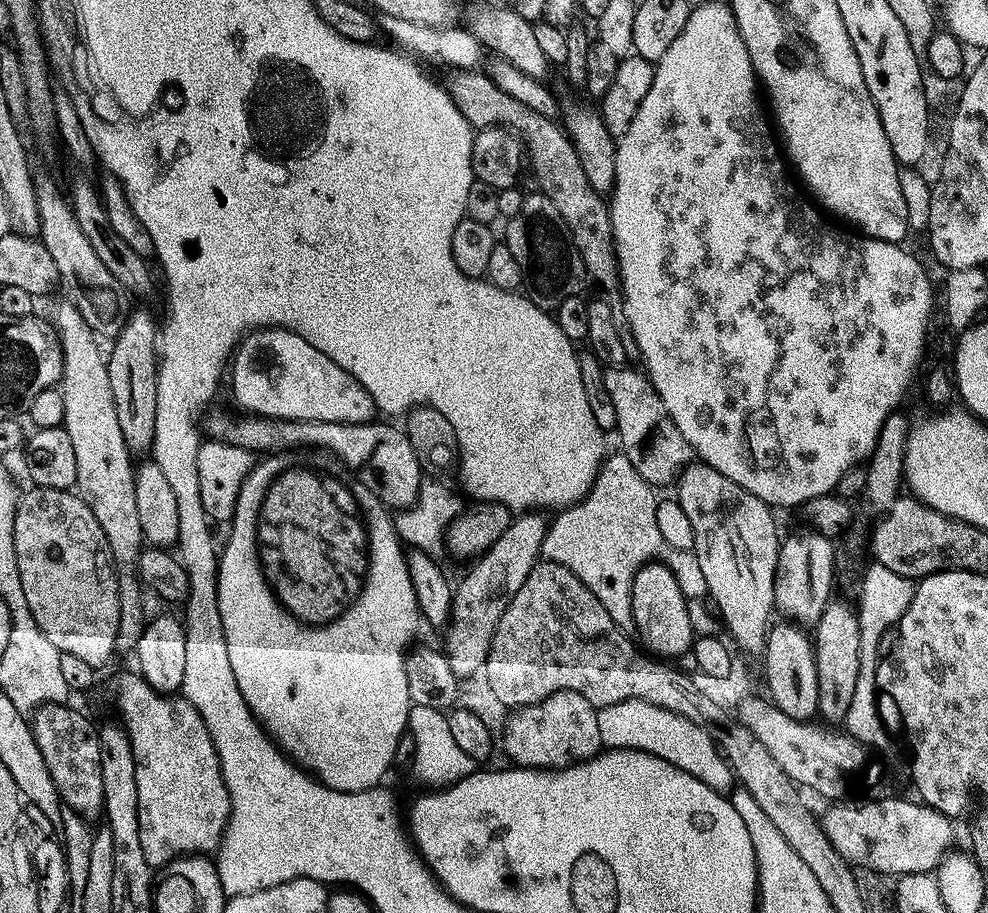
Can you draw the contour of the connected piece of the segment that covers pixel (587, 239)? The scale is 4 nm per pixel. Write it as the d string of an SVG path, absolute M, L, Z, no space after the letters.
M456 70L446 80L446 87L454 106L473 129L502 127L516 133L520 137L527 159L532 164L532 172L536 175L539 191L562 214L562 222L570 226L570 234L574 238L574 246L582 258L587 275L601 288L603 300L610 306L614 314L614 326L618 326L618 334L622 338L622 346L629 358L639 357L638 342L630 330L630 318L626 318L624 305L624 289L620 287L620 263L616 257L616 243L612 229L612 214L607 199L586 179L586 170L582 170L582 162L578 162L576 147L572 144L568 133L555 119L543 117L535 110L530 110L525 103L518 102L511 94L506 94L501 86L495 84L487 71Z

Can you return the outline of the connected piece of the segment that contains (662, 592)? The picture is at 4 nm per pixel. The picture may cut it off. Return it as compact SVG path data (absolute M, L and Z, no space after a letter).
M659 562L642 565L638 574L634 574L630 613L632 612L632 624L636 627L635 635L638 640L640 635L639 643L643 651L656 658L676 658L672 656L680 656L683 652L685 655L691 649L694 633L688 601L678 586L678 578L674 578L666 565Z

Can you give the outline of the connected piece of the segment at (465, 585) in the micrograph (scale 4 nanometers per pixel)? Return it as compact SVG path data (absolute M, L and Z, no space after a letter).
M540 510L519 513L508 525L507 530L505 530L502 536L475 559L474 563L476 564L469 570L460 584L457 583L455 585L451 617L444 634L446 635L446 644L443 644L442 648L456 677L464 679L470 676L478 664L484 664L487 660L493 632L496 629L496 624L499 622L501 614L507 607L511 596L525 584L530 570L539 561L541 544L544 541L550 523L547 515L544 516L544 514Z

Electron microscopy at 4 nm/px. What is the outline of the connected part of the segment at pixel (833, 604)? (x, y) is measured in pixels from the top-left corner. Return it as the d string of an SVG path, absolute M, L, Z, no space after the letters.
M839 598L829 600L822 610L819 622L814 625L814 647L818 670L819 715L828 720L843 721L846 710L850 710L850 698L854 698L854 686L858 686L860 617L857 609L853 605L851 608Z

